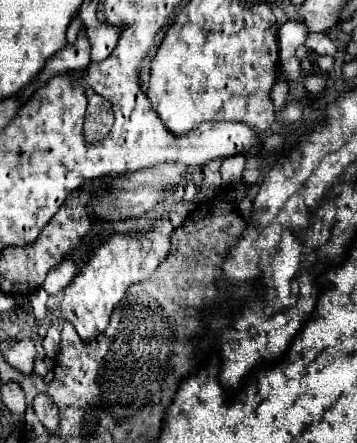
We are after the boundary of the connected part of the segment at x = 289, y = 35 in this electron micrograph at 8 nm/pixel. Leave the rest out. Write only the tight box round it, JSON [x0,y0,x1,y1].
[279,22,307,60]

